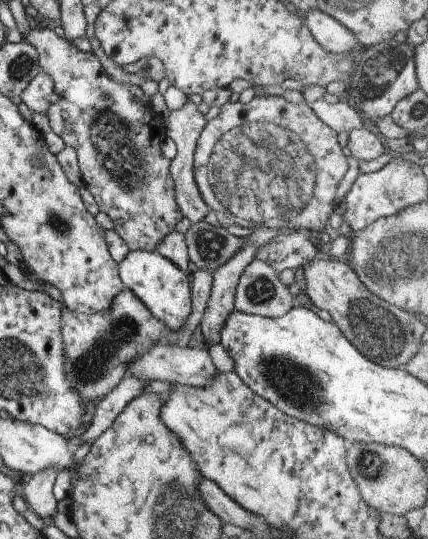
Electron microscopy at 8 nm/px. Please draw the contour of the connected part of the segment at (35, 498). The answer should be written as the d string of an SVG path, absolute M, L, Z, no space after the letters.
M40 470L19 488L28 509L37 514L40 519L51 517L57 510L58 502L52 495L52 485L57 474L58 470Z

